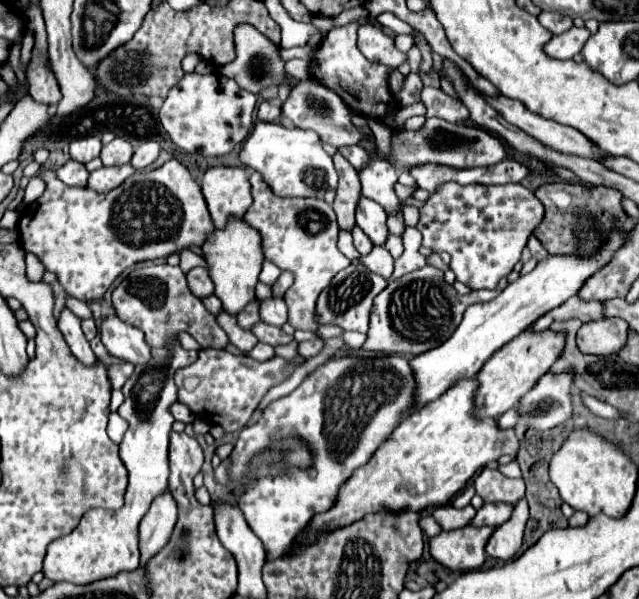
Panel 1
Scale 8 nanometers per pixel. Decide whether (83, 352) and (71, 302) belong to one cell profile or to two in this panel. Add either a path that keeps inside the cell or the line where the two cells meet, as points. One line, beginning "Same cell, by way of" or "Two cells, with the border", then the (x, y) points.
Two cells, with the border (67, 308), (70, 309), (70, 311), (72, 311), (74, 315), (77, 315), (81, 320)

